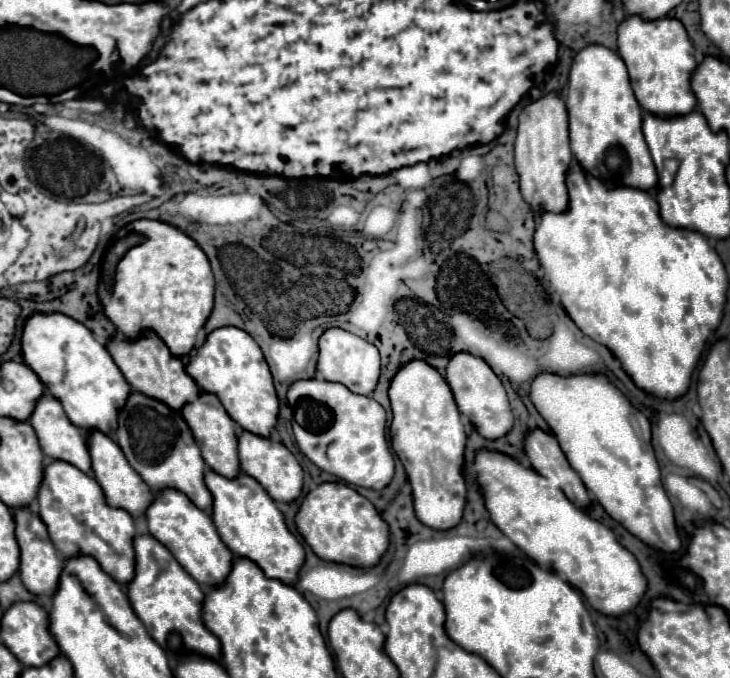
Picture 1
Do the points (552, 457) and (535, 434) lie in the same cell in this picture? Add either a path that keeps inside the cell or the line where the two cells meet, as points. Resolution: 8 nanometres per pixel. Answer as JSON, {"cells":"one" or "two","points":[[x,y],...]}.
{"cells":"one","points":[[548,445]]}

